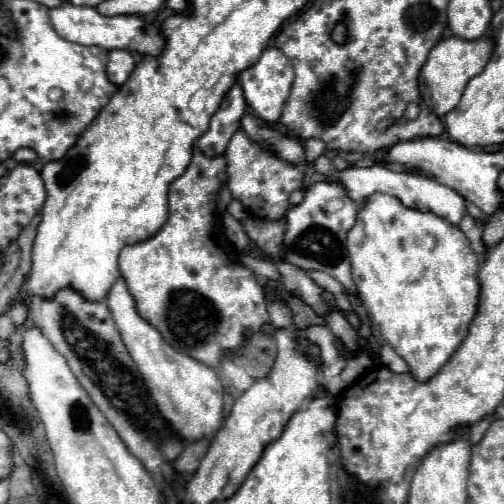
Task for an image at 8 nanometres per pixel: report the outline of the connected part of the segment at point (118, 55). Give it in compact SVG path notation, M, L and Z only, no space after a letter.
M110 50L108 56L108 78L114 82L114 86L122 86L134 70L136 62L128 50Z

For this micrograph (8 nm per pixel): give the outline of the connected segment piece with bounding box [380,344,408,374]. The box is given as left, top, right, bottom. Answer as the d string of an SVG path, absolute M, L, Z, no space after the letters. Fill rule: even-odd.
M384 344L382 346L382 352L380 352L380 360L382 360L382 364L384 366L388 366L392 372L398 372L398 374L402 374L402 372L408 372L408 366L406 366L406 362L394 352L394 348L390 346L390 344Z

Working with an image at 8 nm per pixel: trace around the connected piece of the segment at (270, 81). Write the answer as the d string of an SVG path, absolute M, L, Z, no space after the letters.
M266 48L260 56L260 60L244 70L240 76L240 86L244 90L244 98L248 102L248 106L252 108L252 112L264 120L264 122L278 122L280 114L282 114L282 106L284 106L284 100L288 98L290 94L290 88L292 88L292 82L294 82L294 68L292 68L292 62L290 58L286 58L286 54L282 54L278 48Z

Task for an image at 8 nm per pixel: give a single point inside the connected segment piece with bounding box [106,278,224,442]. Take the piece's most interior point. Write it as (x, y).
(188, 394)

